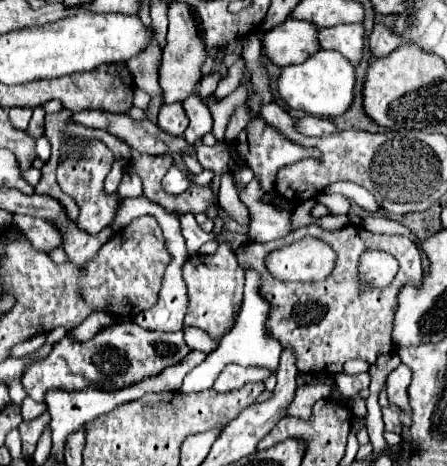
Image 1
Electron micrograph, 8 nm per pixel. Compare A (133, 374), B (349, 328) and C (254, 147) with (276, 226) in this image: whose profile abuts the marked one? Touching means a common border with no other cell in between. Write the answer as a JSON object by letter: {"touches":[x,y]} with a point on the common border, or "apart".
{"A":"apart","B":{"touches":[280,238]},"C":{"touches":[259,183]}}

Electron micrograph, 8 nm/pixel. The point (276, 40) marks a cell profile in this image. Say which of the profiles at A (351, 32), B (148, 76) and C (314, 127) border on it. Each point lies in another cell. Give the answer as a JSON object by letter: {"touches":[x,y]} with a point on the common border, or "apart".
{"A":{"touches":[317,38]},"B":"apart","C":"apart"}

